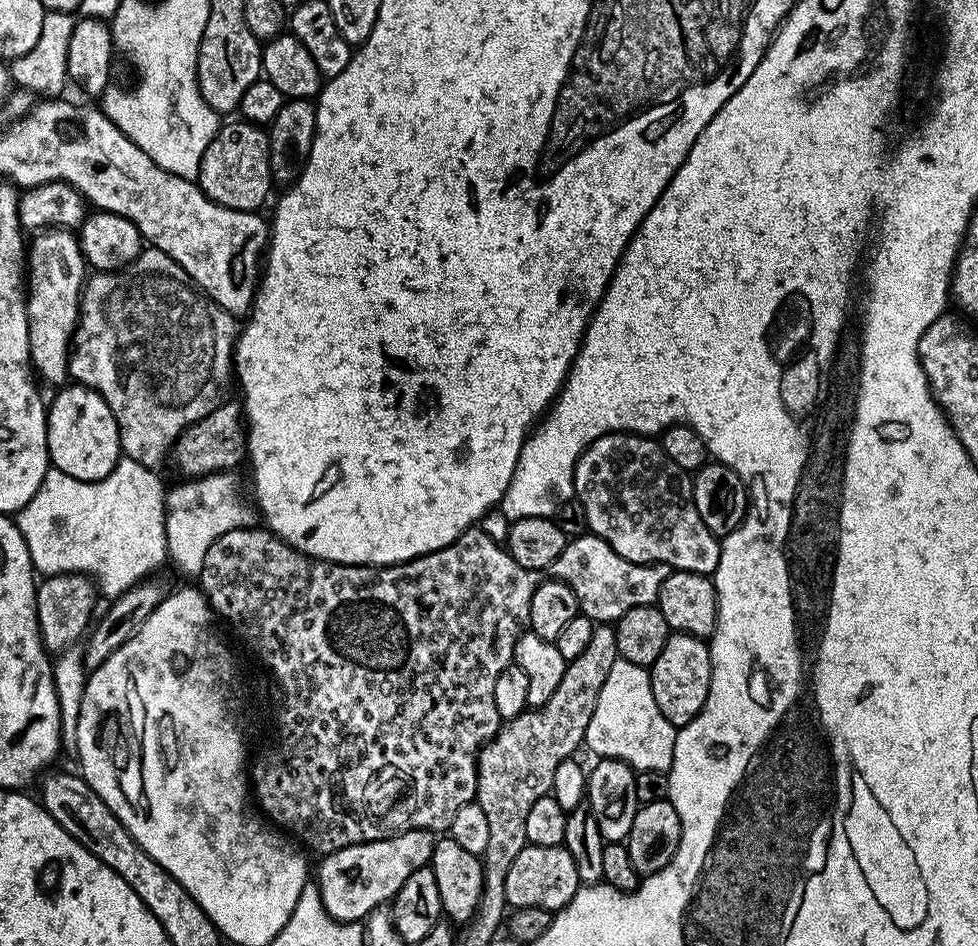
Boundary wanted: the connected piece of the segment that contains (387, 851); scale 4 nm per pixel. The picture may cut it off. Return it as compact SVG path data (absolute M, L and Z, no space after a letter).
M410 830L397 836L386 836L382 840L371 840L365 844L346 846L337 852L327 853L320 864L320 880L318 887L320 897L326 910L336 920L345 922L360 922L370 914L370 910L387 905L393 896L402 890L402 882L414 874L414 870L429 867L432 851L436 845L437 837L426 830Z

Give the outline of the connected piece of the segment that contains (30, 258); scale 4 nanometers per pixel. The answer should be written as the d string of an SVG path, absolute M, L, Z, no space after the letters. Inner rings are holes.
M50 228L31 237L26 248L28 355L35 375L41 381L49 380L55 386L60 386L69 379L68 358L74 343L85 283L86 261L75 231Z

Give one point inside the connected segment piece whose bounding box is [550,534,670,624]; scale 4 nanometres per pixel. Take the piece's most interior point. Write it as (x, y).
(606, 585)

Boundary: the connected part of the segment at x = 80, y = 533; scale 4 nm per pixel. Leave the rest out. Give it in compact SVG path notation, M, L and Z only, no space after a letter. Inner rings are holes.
M122 456L106 478L79 480L49 467L42 478L42 486L15 513L16 528L30 550L33 569L41 577L62 575L65 572L83 573L95 581L97 589L109 598L115 598L147 579L168 558L165 530L166 484L153 469Z

